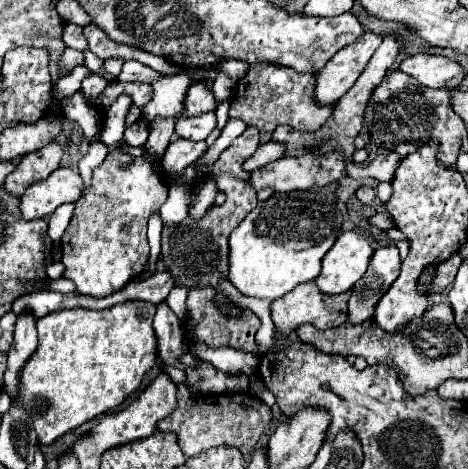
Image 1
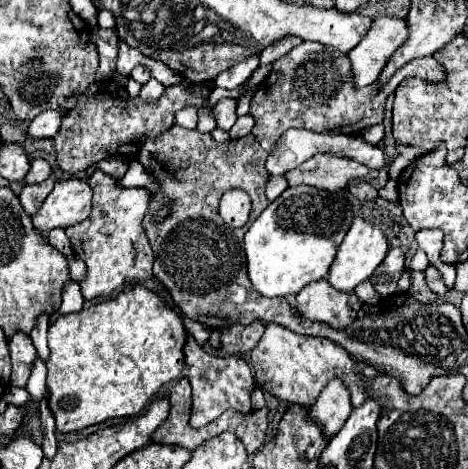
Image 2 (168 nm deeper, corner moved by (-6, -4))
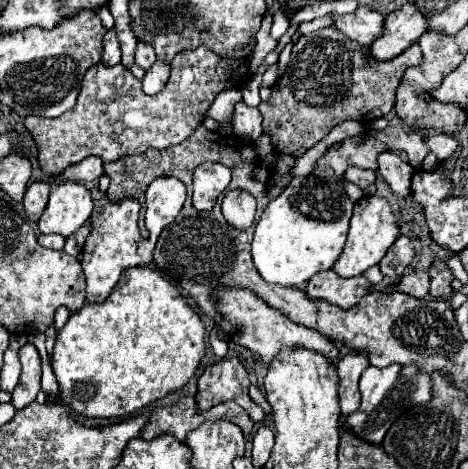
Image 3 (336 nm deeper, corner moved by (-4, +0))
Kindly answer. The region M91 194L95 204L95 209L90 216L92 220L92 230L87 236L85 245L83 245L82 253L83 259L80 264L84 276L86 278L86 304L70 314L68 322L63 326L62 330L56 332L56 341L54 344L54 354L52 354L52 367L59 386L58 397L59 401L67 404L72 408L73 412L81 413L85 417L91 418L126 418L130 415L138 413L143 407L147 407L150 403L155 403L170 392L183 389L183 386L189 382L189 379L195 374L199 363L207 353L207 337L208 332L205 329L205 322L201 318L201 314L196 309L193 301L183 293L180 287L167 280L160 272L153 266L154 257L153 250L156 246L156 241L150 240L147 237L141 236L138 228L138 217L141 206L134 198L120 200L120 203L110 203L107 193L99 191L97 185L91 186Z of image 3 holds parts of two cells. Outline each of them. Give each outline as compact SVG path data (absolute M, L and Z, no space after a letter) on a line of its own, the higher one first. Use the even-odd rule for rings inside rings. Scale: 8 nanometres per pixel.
M97 185L91 186L91 194L95 209L90 216L92 230L83 245L83 259L80 264L86 278L86 303L103 303L121 274L134 266L147 266L154 263L153 250L156 241L141 236L138 228L138 217L141 206L134 198L120 200L120 203L110 203L107 193L99 191Z
M134 266L125 270L103 303L84 304L78 312L70 314L62 330L56 332L51 363L59 386L59 401L73 412L91 418L126 418L138 413L150 403L186 386L207 353L205 327L193 301L156 267Z

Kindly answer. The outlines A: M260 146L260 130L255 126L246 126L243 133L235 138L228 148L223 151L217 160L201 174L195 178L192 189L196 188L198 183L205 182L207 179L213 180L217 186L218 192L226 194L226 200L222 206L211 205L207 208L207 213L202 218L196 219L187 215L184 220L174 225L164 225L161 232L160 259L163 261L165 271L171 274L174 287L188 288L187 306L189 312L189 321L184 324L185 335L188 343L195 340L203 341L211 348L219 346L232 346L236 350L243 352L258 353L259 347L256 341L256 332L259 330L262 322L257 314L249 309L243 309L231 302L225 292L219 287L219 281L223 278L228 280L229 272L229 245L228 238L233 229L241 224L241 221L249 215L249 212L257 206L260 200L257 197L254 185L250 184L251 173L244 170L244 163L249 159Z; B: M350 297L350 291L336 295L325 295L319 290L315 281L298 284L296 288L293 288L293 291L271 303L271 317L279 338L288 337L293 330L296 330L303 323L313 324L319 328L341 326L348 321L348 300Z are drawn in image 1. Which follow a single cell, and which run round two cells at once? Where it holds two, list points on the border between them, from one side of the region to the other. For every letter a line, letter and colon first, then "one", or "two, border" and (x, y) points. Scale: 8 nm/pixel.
A: two, border (188, 289), (211, 287), (215, 292), (215, 305), (229, 315), (238, 316), (243, 309)
B: one

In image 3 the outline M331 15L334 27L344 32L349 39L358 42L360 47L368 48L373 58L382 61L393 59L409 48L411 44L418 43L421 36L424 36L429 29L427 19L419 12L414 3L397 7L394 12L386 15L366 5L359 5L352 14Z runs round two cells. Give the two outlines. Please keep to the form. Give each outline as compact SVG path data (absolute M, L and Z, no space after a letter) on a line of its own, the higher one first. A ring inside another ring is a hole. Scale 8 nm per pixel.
M414 3L397 7L384 15L384 36L380 36L368 47L376 60L389 60L401 54L411 44L418 43L428 32L429 23Z
M359 5L352 14L331 15L334 27L358 42L360 47L368 48L378 37L384 36L384 15L366 5Z

